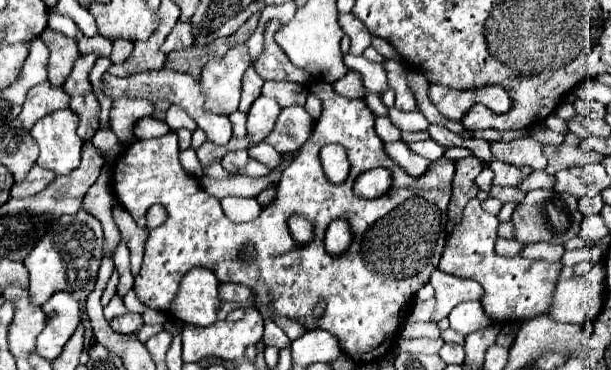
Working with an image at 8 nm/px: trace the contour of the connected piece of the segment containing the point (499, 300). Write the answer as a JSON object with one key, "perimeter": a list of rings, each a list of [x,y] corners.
{"perimeter":[[[472,198],[462,212],[462,220],[446,238],[438,270],[452,276],[476,280],[484,288],[484,296],[480,300],[482,308],[488,314],[488,318],[496,324],[522,324],[526,320],[548,314],[562,264],[548,260],[530,260],[520,254],[496,256],[494,244],[498,240],[498,224],[498,218],[494,214],[488,214],[478,198]]]}

